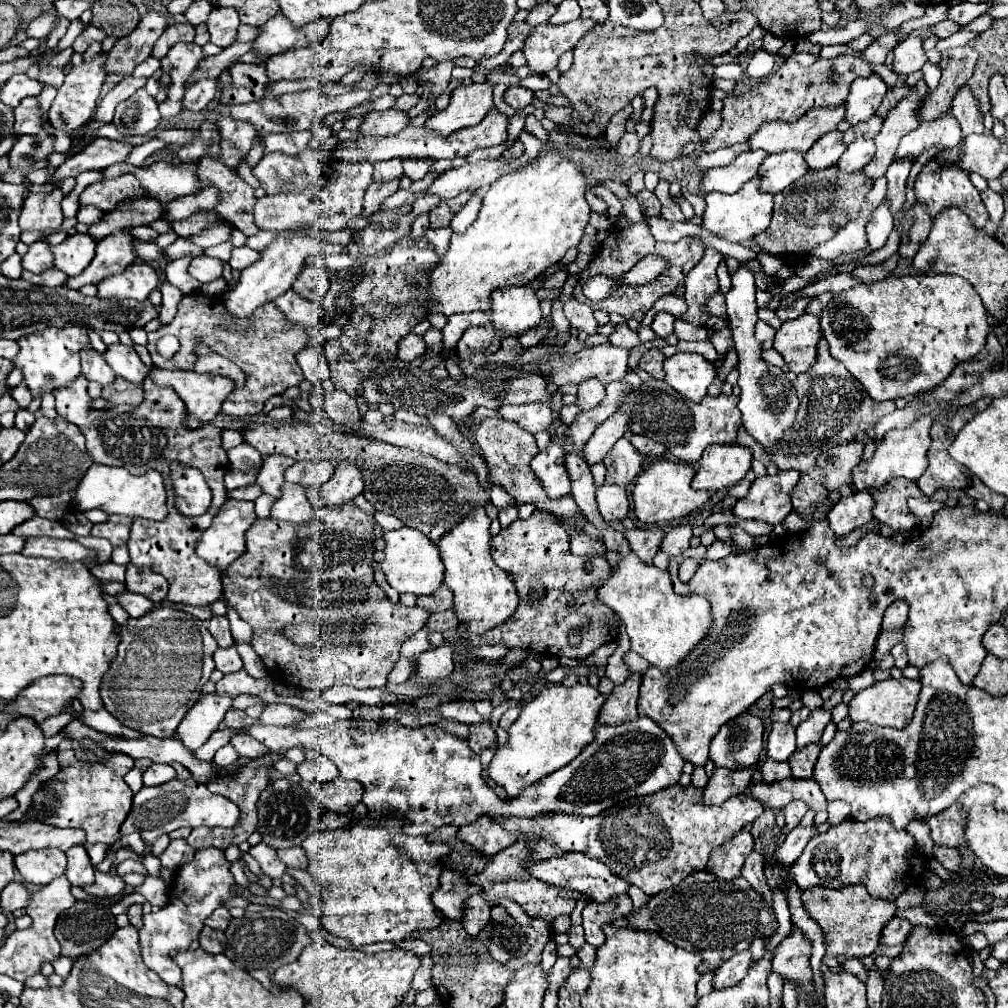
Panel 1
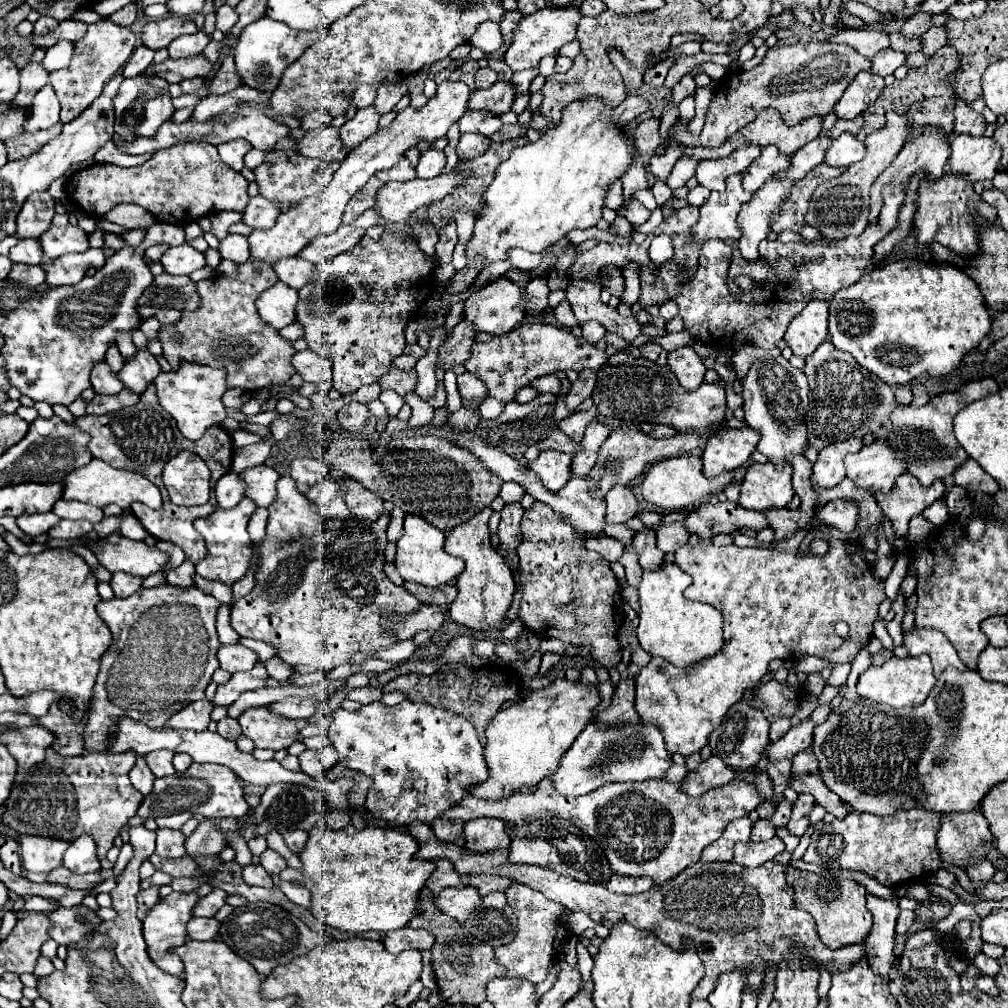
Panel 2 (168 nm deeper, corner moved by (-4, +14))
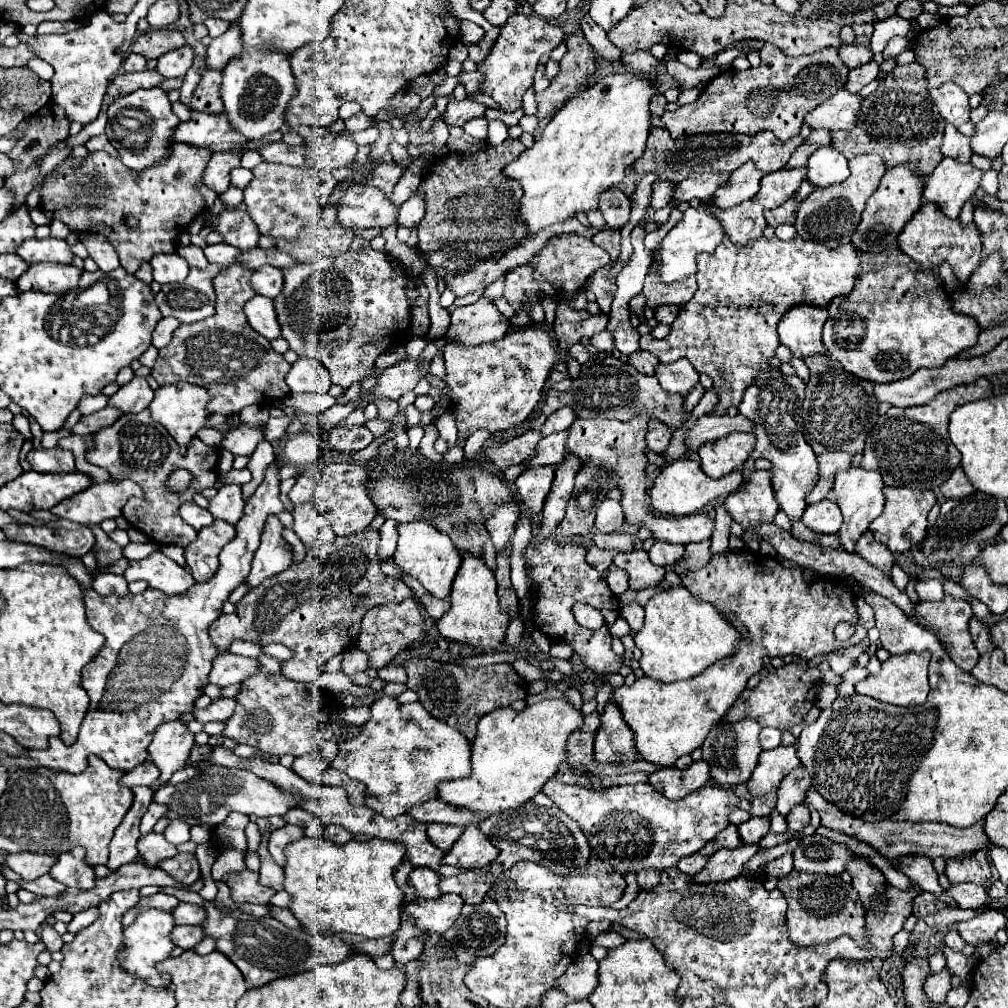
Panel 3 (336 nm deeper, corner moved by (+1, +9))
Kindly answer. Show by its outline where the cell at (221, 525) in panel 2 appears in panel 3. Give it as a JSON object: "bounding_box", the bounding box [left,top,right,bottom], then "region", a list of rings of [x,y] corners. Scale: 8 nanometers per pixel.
{"bounding_box":[186,521,236,581],"region":[[[214,521],[210,527],[198,531],[194,545],[186,547],[186,563],[196,581],[208,581],[218,569],[218,555],[222,547],[234,539],[236,527],[226,521]]]}

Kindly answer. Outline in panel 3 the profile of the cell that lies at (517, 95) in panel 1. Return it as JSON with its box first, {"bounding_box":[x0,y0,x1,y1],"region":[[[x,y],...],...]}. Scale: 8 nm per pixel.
{"bounding_box":[444,99,486,125],"region":[[[464,99],[464,101],[450,101],[448,107],[446,107],[446,115],[444,115],[444,121],[446,125],[464,125],[466,121],[470,119],[476,119],[476,117],[484,117],[486,115],[486,105],[474,101],[474,99]]]}

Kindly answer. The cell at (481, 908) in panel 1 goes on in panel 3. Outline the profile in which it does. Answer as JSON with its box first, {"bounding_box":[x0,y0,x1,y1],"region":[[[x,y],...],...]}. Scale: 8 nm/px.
{"bounding_box":[404,895,464,933],"region":[[[440,895],[438,899],[416,899],[408,903],[404,911],[416,919],[416,925],[422,931],[444,933],[460,917],[462,907],[464,907],[462,897]]]}

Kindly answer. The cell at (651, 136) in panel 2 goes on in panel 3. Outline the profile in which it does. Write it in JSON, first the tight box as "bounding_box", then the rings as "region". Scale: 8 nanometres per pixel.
{"bounding_box":[632,127,804,183],"region":[[[660,127],[660,129],[650,129],[648,145],[646,145],[642,157],[638,157],[632,167],[638,173],[656,171],[660,179],[666,179],[672,183],[680,183],[682,179],[688,177],[688,173],[732,173],[734,169],[738,169],[740,165],[744,165],[750,159],[758,165],[758,169],[762,173],[772,173],[772,171],[782,169],[788,163],[790,155],[802,143],[804,143],[804,137],[800,137],[800,135],[788,139],[788,141],[780,141],[770,131],[756,133],[754,137],[722,133],[722,135],[696,135],[690,139],[672,141],[670,133]]]}

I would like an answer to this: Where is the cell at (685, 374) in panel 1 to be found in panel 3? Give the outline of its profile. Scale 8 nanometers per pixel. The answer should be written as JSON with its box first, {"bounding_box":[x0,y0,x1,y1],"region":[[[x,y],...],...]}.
{"bounding_box":[656,359,698,395],"region":[[[678,359],[674,363],[660,363],[656,369],[660,387],[668,393],[688,395],[688,391],[698,383],[698,371],[688,359]]]}

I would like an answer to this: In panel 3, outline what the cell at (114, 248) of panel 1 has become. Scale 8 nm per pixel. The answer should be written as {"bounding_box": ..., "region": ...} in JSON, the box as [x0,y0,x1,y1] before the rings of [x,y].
{"bounding_box":[16,263,84,293],"region":[[[38,263],[16,281],[18,291],[42,291],[42,293],[62,293],[78,285],[78,277],[84,271],[74,265],[58,263]]]}

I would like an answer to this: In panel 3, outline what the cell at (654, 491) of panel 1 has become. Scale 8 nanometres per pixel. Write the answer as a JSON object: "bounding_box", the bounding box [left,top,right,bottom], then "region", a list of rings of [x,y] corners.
{"bounding_box":[648,459,742,515],"region":[[[678,459],[674,463],[666,465],[656,475],[654,485],[652,485],[648,495],[650,495],[650,505],[664,515],[692,515],[692,513],[698,513],[710,501],[714,501],[722,495],[730,495],[740,485],[742,485],[740,471],[734,471],[734,473],[730,473],[726,477],[720,477],[720,479],[710,479],[710,477],[704,475],[704,471],[700,469],[700,465],[696,461]]]}

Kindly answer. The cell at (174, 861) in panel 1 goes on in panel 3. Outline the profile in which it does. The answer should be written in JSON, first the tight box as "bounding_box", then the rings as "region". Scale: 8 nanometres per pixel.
{"bounding_box":[138,831,178,867],"region":[[[154,831],[138,841],[138,851],[144,855],[144,861],[150,867],[154,867],[154,865],[158,865],[158,861],[174,857],[178,853],[176,847],[170,845],[170,841],[166,841],[166,837],[162,833],[154,833]]]}

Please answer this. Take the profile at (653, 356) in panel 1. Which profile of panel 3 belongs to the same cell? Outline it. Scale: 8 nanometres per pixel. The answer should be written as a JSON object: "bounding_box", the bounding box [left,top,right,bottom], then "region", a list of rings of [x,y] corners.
{"bounding_box":[630,351,658,375],"region":[[[636,351],[630,355],[630,365],[638,371],[638,373],[644,373],[644,375],[654,375],[656,367],[658,367],[658,357],[650,351]]]}

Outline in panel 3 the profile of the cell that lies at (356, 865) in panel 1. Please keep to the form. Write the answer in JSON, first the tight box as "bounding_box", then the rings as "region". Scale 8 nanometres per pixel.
{"bounding_box":[284,837,406,939],"region":[[[302,837],[294,843],[288,843],[284,851],[286,855],[284,889],[292,895],[292,903],[288,909],[304,927],[308,927],[314,933],[346,931],[370,939],[392,935],[400,925],[400,907],[404,901],[404,893],[394,881],[394,869],[402,863],[404,853],[406,851],[402,849],[402,845],[382,839],[370,839],[370,841],[350,839],[344,845],[336,845],[326,839]]]}

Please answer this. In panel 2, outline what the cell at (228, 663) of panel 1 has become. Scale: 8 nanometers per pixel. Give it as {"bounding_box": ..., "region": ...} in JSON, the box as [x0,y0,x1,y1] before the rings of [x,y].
{"bounding_box":[217,644,259,674],"region":[[[235,644],[235,646],[221,646],[217,652],[217,660],[223,670],[235,674],[235,672],[251,670],[259,662],[259,656],[253,650]]]}

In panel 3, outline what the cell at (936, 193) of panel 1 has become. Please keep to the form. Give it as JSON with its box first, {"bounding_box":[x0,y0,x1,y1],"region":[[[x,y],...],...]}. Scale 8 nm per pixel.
{"bounding_box":[898,203,982,285],"region":[[[924,203],[912,215],[912,219],[904,225],[902,233],[898,235],[898,245],[906,255],[910,255],[916,263],[920,263],[926,269],[936,267],[944,261],[950,261],[952,271],[962,285],[968,283],[972,271],[982,261],[982,241],[980,241],[980,229],[976,227],[976,223],[972,221],[968,225],[962,225],[960,219],[946,217],[940,205],[934,205],[934,203]]]}

